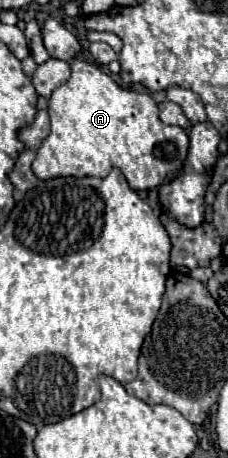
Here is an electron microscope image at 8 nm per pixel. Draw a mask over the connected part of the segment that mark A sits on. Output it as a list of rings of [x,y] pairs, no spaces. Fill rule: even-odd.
[[[74,59],[70,69],[70,79],[48,101],[50,135],[32,163],[38,179],[106,177],[118,167],[128,185],[140,191],[160,187],[182,171],[188,155],[188,135],[184,129],[164,125],[158,119],[158,107],[150,95],[122,89],[92,61]]]

